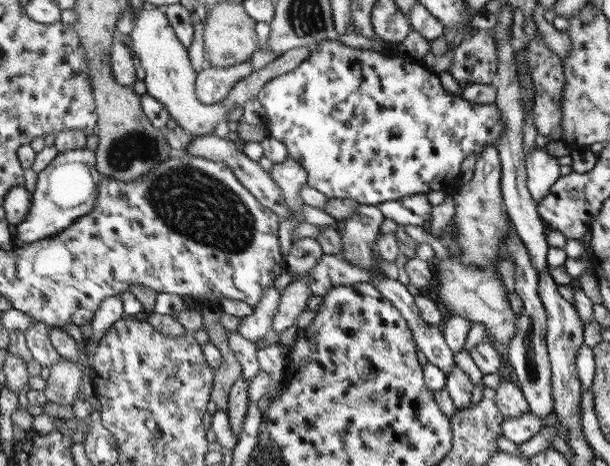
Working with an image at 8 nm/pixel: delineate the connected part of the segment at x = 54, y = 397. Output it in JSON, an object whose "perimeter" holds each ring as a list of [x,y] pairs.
{"perimeter":[[[60,359],[50,369],[43,391],[47,401],[60,405],[71,405],[78,400],[79,387],[82,383],[82,371],[76,362]]]}

